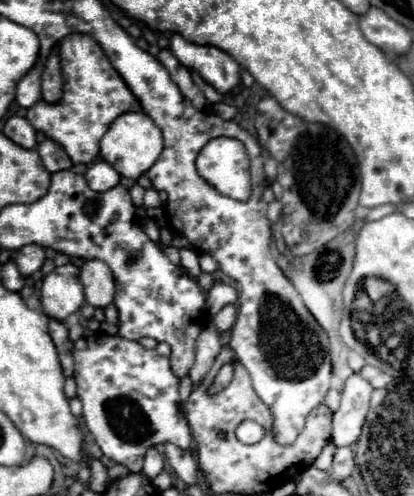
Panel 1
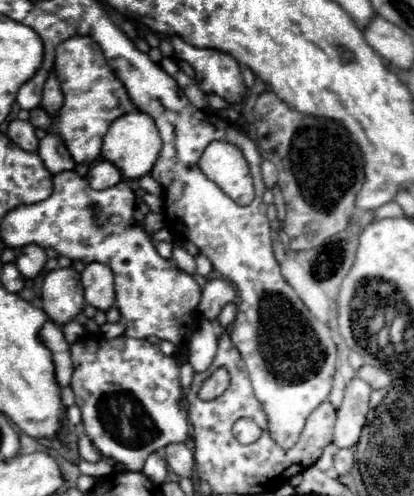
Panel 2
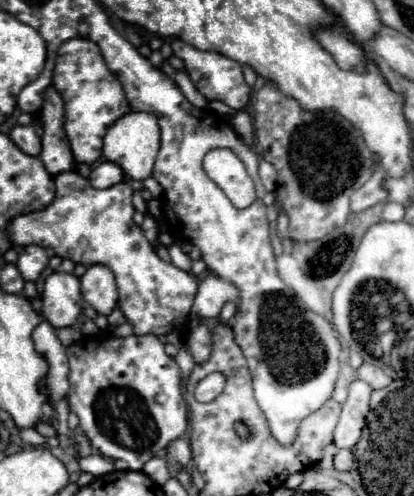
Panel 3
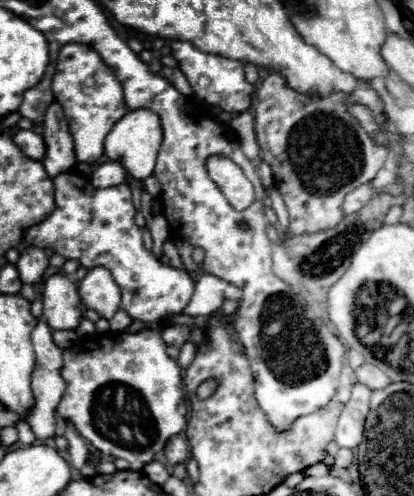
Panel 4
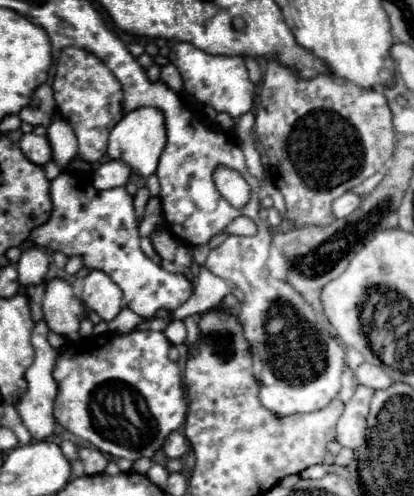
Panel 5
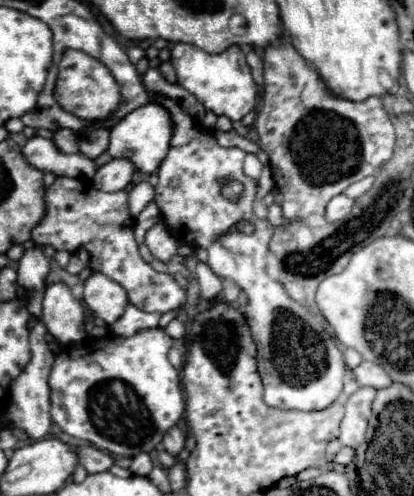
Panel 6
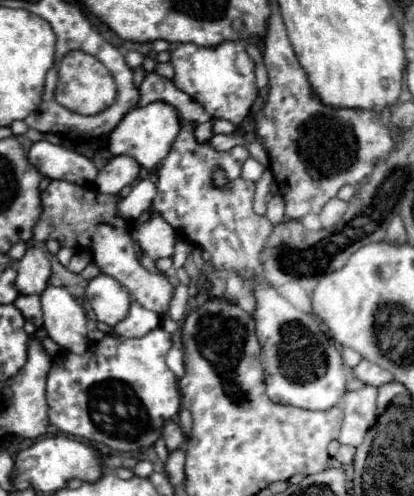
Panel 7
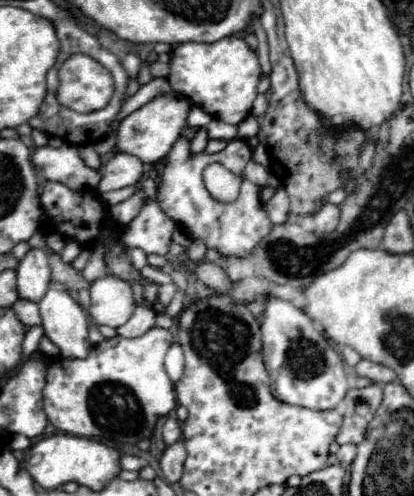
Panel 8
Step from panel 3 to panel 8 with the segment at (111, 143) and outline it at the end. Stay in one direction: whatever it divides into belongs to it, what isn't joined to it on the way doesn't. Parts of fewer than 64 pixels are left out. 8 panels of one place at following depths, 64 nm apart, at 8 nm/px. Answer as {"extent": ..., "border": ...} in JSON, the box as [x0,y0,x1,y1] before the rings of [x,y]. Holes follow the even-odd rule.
{"extent":[116,92,192,164],"border":[[[178,92],[152,98],[150,102],[146,102],[142,108],[138,108],[136,112],[132,112],[120,122],[120,128],[116,130],[116,138],[118,138],[116,152],[118,150],[128,152],[128,154],[138,156],[146,164],[156,164],[160,158],[164,158],[170,152],[174,142],[182,136],[184,128],[188,126],[186,118],[188,118],[190,108],[192,108],[190,100]]]}

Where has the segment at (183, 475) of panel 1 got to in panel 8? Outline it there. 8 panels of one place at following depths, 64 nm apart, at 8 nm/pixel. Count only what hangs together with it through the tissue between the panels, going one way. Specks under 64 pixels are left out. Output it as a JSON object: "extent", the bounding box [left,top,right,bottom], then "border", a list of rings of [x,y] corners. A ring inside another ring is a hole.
{"extent":[162,416,182,444],"border":[[[168,416],[168,418],[166,418],[164,428],[162,428],[162,438],[164,438],[164,442],[166,442],[166,444],[174,444],[174,442],[178,442],[178,440],[182,438],[180,422],[178,422],[176,418],[172,418],[172,416]]]}

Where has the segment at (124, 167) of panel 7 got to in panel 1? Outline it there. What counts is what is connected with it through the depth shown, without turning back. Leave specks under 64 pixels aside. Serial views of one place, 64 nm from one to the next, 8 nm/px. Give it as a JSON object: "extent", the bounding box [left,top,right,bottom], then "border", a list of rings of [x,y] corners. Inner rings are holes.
{"extent":[84,160,120,192],"border":[[[98,160],[98,162],[90,164],[84,178],[86,178],[88,186],[96,192],[106,192],[120,182],[120,174],[104,160]]]}

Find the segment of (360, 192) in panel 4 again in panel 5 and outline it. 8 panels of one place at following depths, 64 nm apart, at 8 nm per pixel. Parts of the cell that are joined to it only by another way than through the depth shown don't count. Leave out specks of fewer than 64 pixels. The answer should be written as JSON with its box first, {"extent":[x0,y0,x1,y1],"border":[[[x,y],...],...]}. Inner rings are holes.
{"extent":[332,192,362,218],"border":[[[346,192],[344,196],[340,196],[340,198],[336,198],[336,200],[332,202],[332,214],[334,214],[336,218],[344,218],[344,216],[348,216],[350,212],[354,212],[354,210],[358,208],[360,200],[362,200],[362,196],[356,196],[356,194]]]}

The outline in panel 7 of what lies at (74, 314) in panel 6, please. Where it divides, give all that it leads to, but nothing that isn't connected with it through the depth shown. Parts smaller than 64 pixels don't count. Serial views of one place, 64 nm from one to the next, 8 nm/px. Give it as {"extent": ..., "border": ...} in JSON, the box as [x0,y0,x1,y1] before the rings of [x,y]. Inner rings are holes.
{"extent":[40,286,88,354],"border":[[[48,286],[40,296],[44,330],[68,352],[84,354],[88,348],[88,320],[82,304],[62,286]]]}

